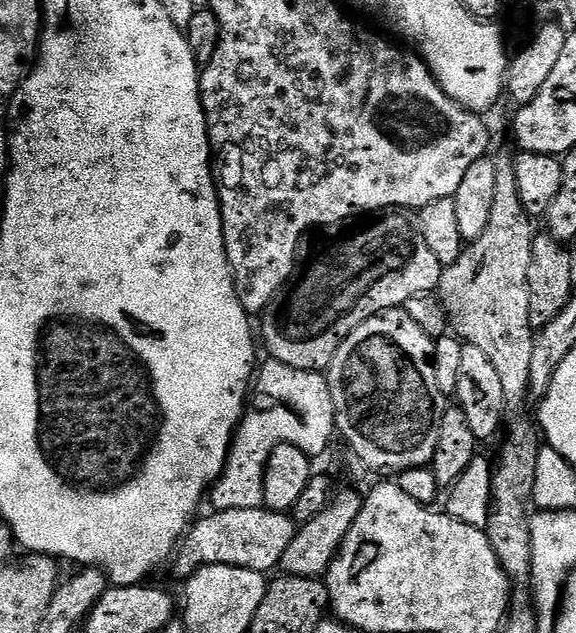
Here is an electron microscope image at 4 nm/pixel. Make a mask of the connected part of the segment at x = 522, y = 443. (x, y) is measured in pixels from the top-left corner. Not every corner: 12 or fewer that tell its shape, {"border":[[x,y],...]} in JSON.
{"border":[[514,164],[489,224],[444,268],[450,332],[505,387],[507,442],[485,532],[516,586],[531,579],[541,433],[527,409],[537,233]]}

